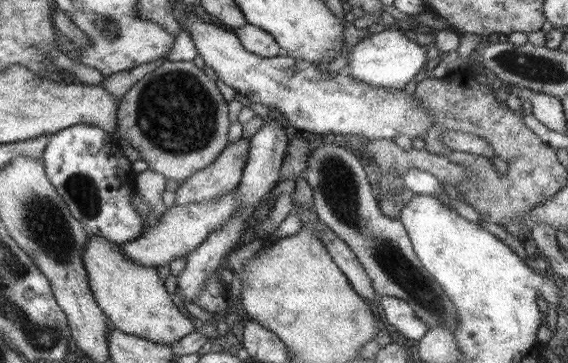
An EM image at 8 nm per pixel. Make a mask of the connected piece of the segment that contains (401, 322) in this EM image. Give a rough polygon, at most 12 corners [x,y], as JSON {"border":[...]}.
{"border":[[384,295],[378,307],[406,339],[419,341],[426,324],[407,302]]}

